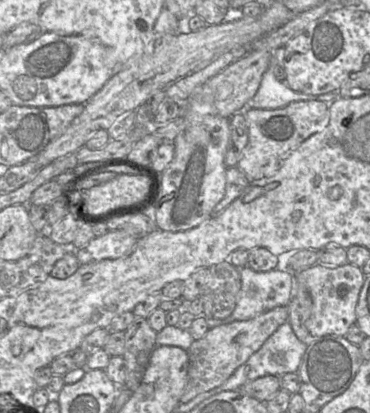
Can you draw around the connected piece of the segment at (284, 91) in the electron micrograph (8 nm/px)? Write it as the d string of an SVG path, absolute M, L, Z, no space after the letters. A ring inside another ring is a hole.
M282 48L273 52L271 64L262 76L257 93L246 104L248 108L265 110L279 109L296 101L321 101L331 106L334 101L340 99L339 90L333 90L320 95L295 92L277 80L275 67L278 65L282 65Z

